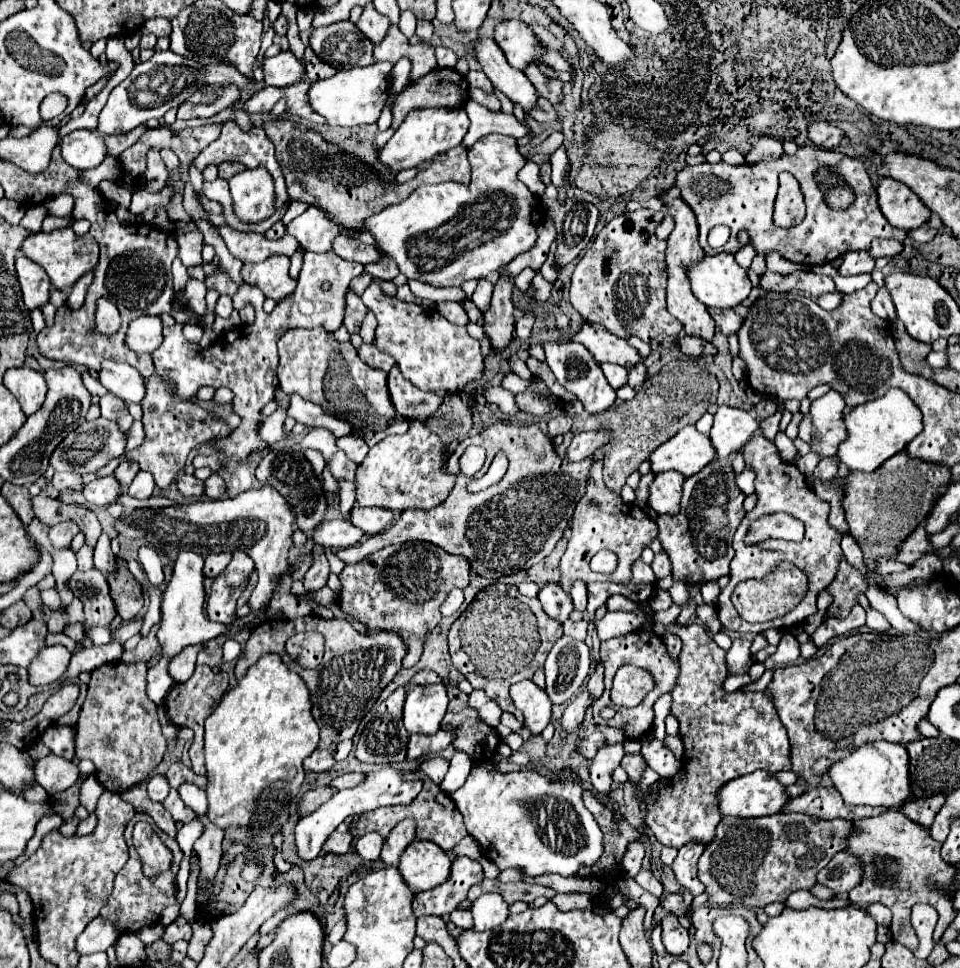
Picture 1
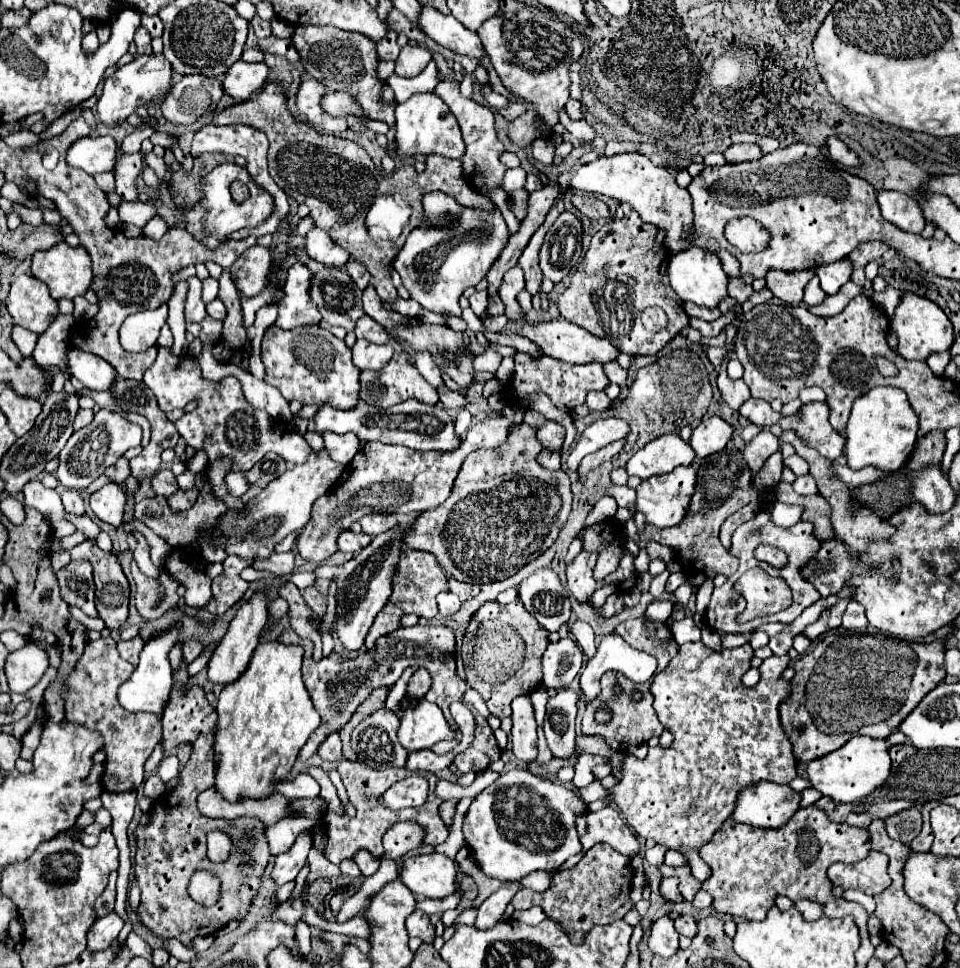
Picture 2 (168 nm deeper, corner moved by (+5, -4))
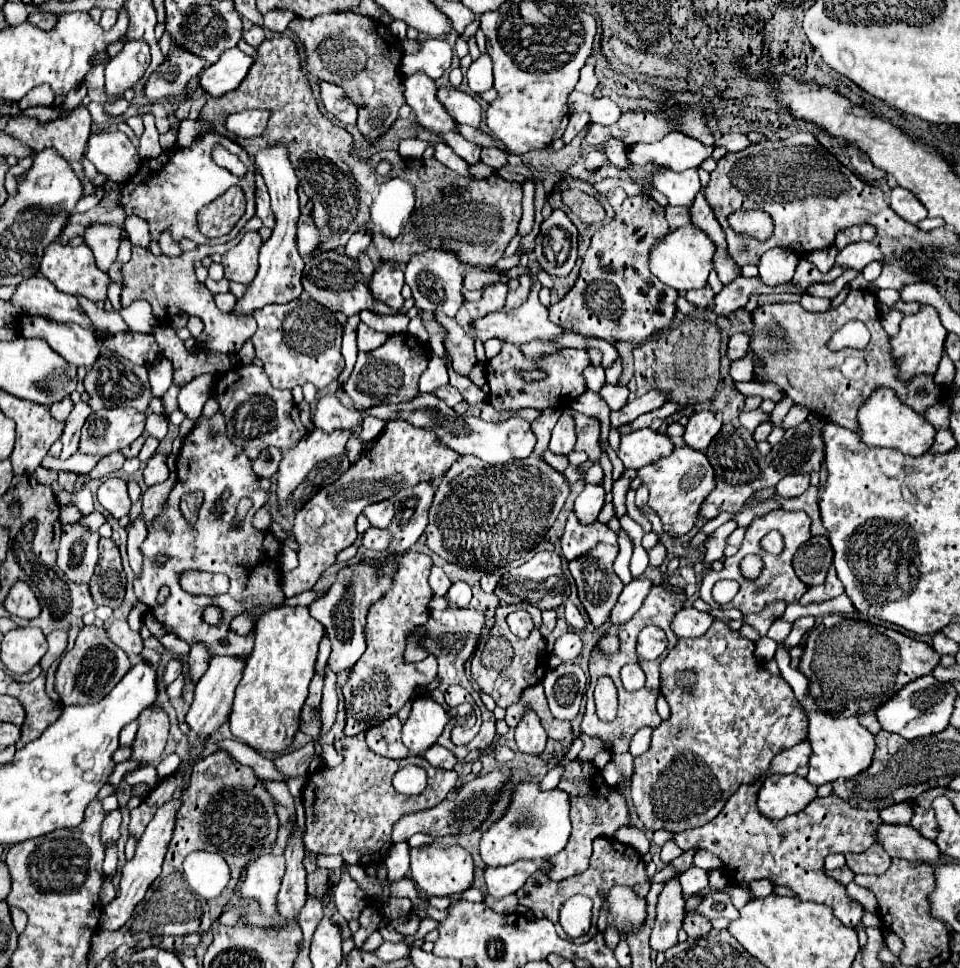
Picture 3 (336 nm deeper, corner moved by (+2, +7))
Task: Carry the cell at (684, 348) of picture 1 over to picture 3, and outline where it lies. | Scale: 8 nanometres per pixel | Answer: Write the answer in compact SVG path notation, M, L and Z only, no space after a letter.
M733 334L727 342L727 358L739 360L739 358L747 356L747 348L749 348L749 336L747 334Z

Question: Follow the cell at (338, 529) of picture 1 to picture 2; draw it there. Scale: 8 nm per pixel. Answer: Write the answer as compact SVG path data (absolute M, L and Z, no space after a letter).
M344 531L344 533L338 537L338 549L340 549L340 551L348 551L348 553L358 553L358 551L362 551L364 547L368 547L370 541L372 541L372 537L366 535L366 533L354 535L352 531Z

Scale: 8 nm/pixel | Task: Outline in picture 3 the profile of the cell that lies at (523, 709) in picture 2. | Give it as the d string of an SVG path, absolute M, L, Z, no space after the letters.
M527 706L521 722L515 728L517 748L525 754L541 754L547 744L547 734L539 722L539 716Z

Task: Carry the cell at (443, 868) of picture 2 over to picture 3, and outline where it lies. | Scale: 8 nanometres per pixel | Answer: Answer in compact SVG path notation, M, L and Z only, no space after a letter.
M437 844L413 848L411 850L411 878L415 880L417 888L423 890L427 896L445 896L445 894L453 896L453 894L459 894L471 886L473 858L459 844L453 844L449 848L443 848Z

